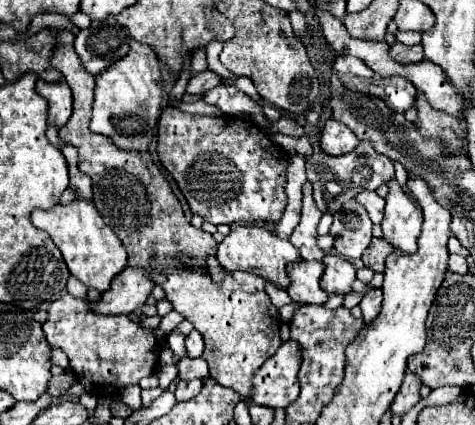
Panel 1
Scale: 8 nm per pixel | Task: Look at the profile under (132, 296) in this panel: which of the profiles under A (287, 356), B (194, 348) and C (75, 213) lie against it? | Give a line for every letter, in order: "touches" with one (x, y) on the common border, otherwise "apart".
A: apart
B: apart
C: touches (113, 279)

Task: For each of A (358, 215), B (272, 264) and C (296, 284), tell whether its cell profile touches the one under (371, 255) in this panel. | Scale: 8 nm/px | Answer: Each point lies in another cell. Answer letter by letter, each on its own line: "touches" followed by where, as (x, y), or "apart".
A: touches (366, 248)
B: apart
C: apart

